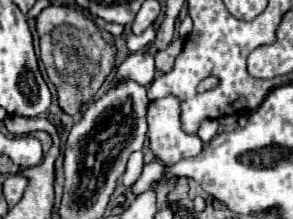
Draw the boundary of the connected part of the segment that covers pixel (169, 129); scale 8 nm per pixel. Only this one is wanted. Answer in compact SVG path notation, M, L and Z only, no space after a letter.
M173 94L149 104L147 124L151 152L163 164L175 164L183 158L193 158L203 148L203 142L197 134L187 134L181 128L181 106L179 98Z

